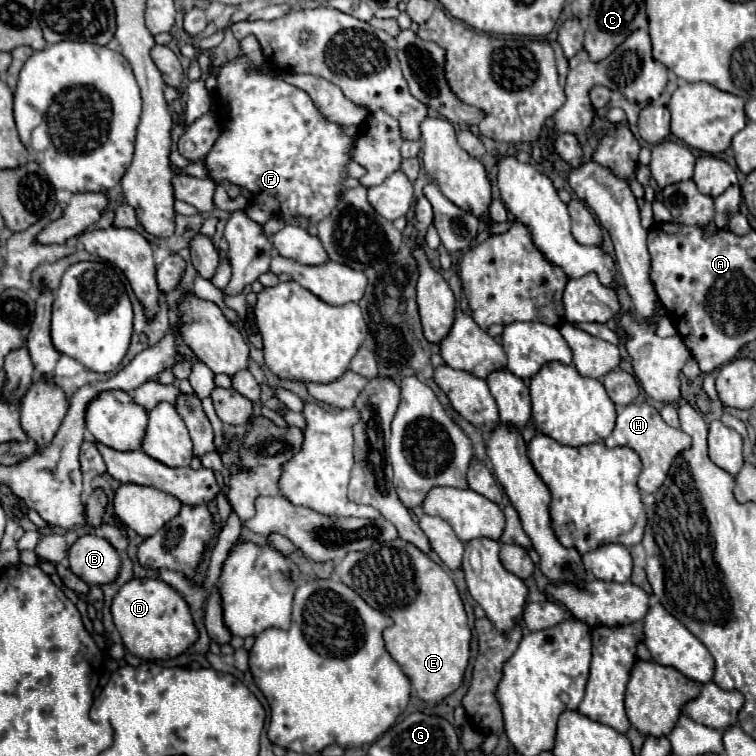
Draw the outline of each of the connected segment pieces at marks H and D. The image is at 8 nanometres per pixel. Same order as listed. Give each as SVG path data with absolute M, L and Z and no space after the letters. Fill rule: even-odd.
M632 403L626 405L616 419L616 427L612 431L612 435L606 439L608 445L620 445L620 447L630 447L634 449L640 459L642 459L642 473L638 477L638 487L642 493L656 493L658 487L664 483L664 479L668 477L668 469L672 465L672 461L690 447L690 437L680 431L674 429L670 425L664 423L664 419L660 417L658 409L648 405L648 403Z
M132 579L124 583L112 601L112 617L124 647L146 661L174 659L198 639L198 629L188 603L160 579Z

